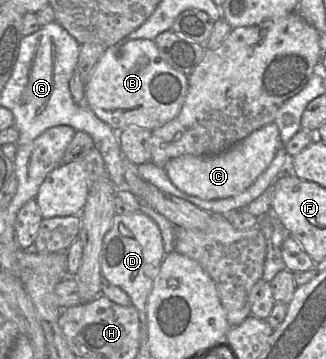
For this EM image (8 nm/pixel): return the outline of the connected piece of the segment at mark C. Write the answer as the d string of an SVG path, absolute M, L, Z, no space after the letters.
M275 123L267 124L227 150L210 156L184 154L169 160L163 167L171 182L182 192L203 200L235 196L247 189L269 166L282 146Z

